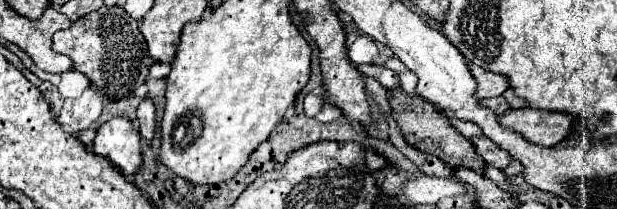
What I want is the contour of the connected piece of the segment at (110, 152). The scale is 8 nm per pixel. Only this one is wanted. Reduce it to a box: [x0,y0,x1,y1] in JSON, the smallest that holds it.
[92,118,142,176]

